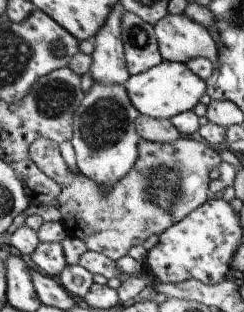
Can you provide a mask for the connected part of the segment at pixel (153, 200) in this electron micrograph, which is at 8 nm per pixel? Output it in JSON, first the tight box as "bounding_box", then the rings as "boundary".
{"bounding_box":[30,137,223,261],"boundary":[[[180,137],[171,143],[161,143],[142,138],[136,167],[119,183],[105,188],[81,171],[75,175],[59,151],[59,142],[54,139],[39,138],[31,145],[30,153],[39,169],[62,185],[58,208],[69,235],[83,239],[89,250],[101,252],[113,261],[119,261],[135,245],[143,245],[151,235],[165,233],[205,205],[212,197],[209,192],[211,171],[223,161],[221,152],[203,139],[199,142]]]}

